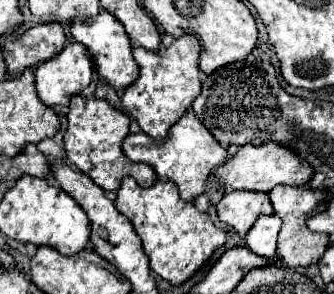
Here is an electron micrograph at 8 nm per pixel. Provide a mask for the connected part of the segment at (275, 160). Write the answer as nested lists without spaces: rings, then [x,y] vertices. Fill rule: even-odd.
[[[267,142],[263,146],[241,146],[239,152],[221,164],[215,170],[215,178],[221,182],[225,194],[233,190],[255,190],[255,192],[269,192],[277,184],[289,184],[289,186],[303,186],[313,178],[313,168],[305,164],[305,160],[299,160],[289,148],[281,148],[279,144]]]

